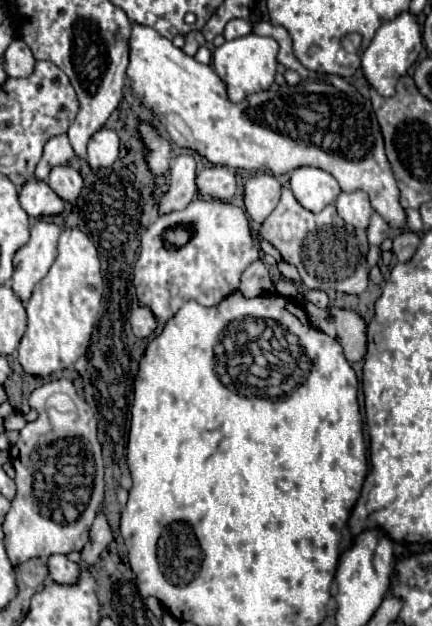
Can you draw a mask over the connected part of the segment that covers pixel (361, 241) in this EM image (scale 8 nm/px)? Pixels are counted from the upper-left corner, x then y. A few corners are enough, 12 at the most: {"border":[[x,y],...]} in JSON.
{"border":[[283,187],[259,235],[309,289],[367,289],[365,231]]}

